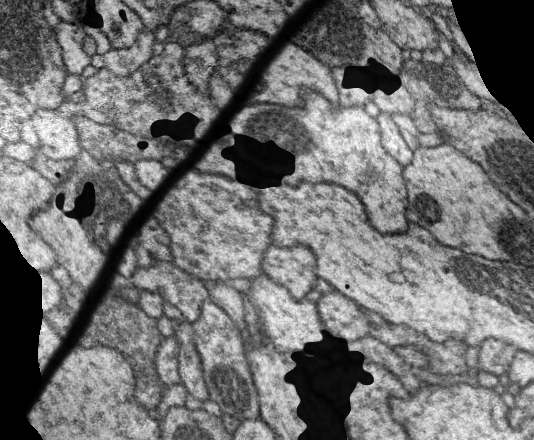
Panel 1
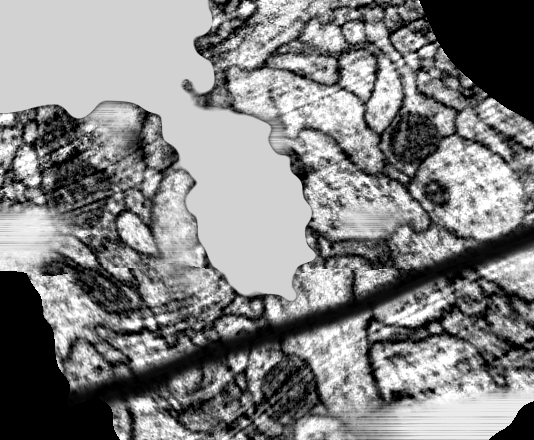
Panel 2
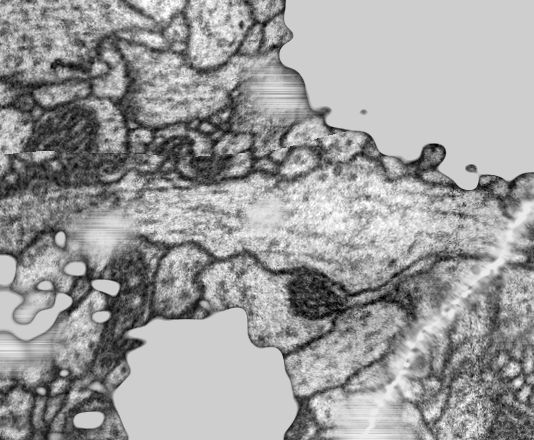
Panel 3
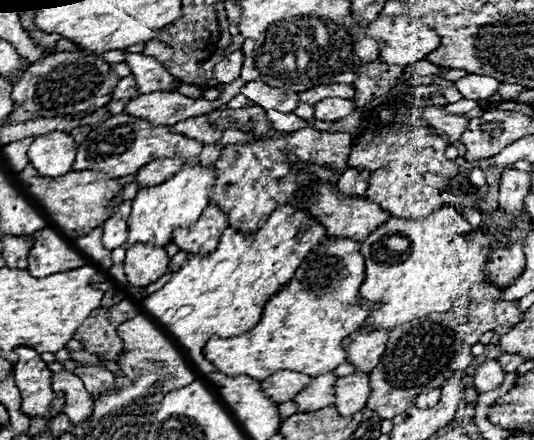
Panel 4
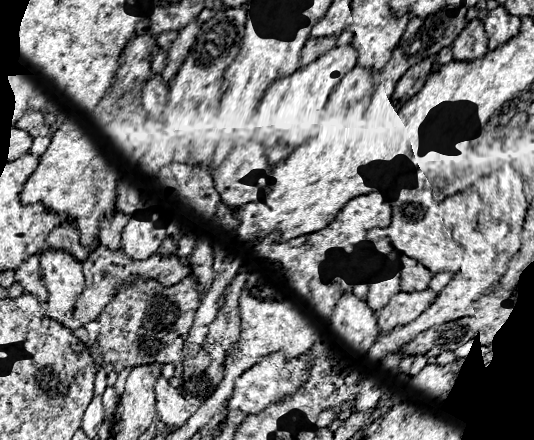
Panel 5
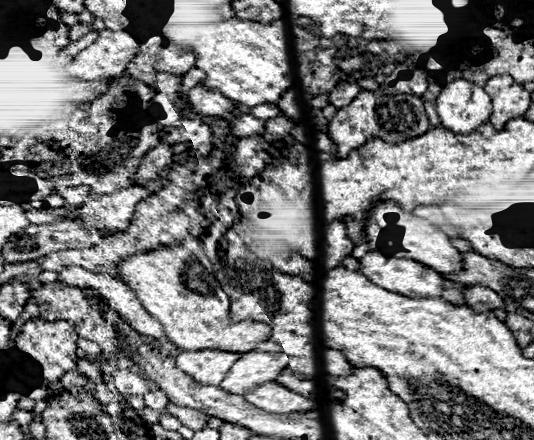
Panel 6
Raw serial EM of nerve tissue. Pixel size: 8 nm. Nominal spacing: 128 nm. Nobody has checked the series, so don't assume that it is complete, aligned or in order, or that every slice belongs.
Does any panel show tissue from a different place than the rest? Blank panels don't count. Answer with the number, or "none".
none

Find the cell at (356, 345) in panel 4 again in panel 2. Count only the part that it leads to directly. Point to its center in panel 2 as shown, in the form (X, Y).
(358, 68)

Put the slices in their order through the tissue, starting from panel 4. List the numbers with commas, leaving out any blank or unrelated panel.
4, 1, 5, 6, 2, 3

